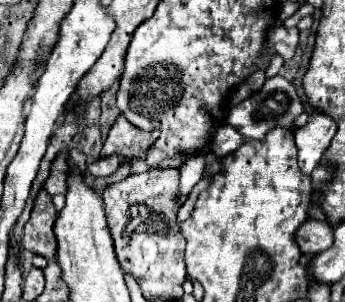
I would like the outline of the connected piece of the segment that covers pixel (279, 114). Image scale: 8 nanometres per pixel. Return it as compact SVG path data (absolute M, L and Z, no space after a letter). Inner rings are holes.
M276 74L274 78L268 78L264 82L264 86L260 88L260 92L252 94L250 98L246 98L244 102L236 104L236 106L228 106L228 114L226 114L226 122L230 126L234 126L244 138L250 140L264 140L266 134L270 130L274 130L274 126L278 128L286 128L286 130L296 130L294 120L304 112L304 102L298 96L298 90L294 88L294 84L290 80L286 80L284 76Z

